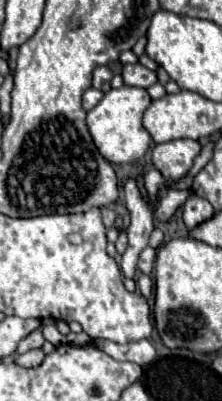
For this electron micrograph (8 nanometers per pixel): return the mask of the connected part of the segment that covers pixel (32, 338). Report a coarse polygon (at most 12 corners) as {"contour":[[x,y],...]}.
{"contour":[[38,328],[18,344],[16,356],[42,348],[44,336]]}

